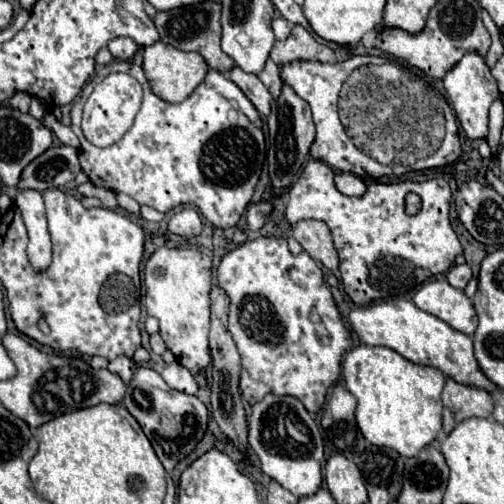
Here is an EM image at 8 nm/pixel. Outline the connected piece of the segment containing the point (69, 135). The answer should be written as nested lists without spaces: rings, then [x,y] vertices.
[[[49,114],[45,120],[43,120],[45,126],[49,126],[53,130],[53,134],[67,146],[73,146],[73,148],[79,148],[79,138],[73,134],[73,130],[69,126],[63,126],[57,122],[57,118],[53,114]]]

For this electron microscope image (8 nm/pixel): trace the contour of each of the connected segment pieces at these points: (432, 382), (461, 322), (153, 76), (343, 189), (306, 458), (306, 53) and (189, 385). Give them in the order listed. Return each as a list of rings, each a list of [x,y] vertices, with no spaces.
[[[355,346],[349,350],[343,358],[343,380],[347,390],[357,398],[357,426],[363,432],[363,436],[373,446],[389,446],[397,450],[401,456],[417,456],[421,448],[431,444],[437,434],[441,432],[441,390],[445,384],[445,374],[439,368],[433,366],[419,366],[403,358],[391,348],[385,346]]]
[[[431,278],[413,296],[413,304],[463,334],[473,334],[477,328],[477,314],[471,300],[443,278]]]
[[[155,42],[143,52],[143,70],[153,94],[167,102],[183,102],[203,82],[207,74],[207,62],[199,52],[183,52],[165,42]]]
[[[337,174],[335,184],[337,184],[337,188],[339,188],[341,194],[355,196],[355,198],[363,196],[365,188],[367,188],[367,182],[361,180],[361,178],[357,178],[357,176],[353,176],[353,174]]]
[[[269,394],[251,406],[249,414],[249,446],[261,460],[261,470],[275,482],[285,486],[297,498],[311,496],[321,486],[323,474],[323,436],[321,428],[309,416],[301,400],[295,396]]]
[[[293,26],[287,40],[277,40],[271,50],[271,60],[279,66],[293,60],[315,60],[315,62],[335,62],[335,52],[327,44],[319,44],[303,26]]]
[[[179,362],[167,364],[167,366],[163,368],[161,376],[163,376],[163,380],[165,380],[171,388],[175,388],[175,390],[179,390],[179,392],[197,394],[197,390],[199,390],[199,386],[197,386],[193,374],[191,374],[185,366],[181,366]]]

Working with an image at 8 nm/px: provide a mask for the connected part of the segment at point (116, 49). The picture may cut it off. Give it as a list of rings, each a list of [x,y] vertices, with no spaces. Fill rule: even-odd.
[[[113,38],[107,44],[107,48],[113,54],[113,58],[117,60],[131,60],[133,54],[137,52],[137,44],[131,38]]]

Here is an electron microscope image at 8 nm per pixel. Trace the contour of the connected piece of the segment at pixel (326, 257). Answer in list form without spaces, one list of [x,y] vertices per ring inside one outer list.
[[[301,220],[291,230],[293,238],[303,246],[303,250],[317,262],[321,262],[327,270],[337,270],[339,256],[333,246],[331,230],[321,220]]]

